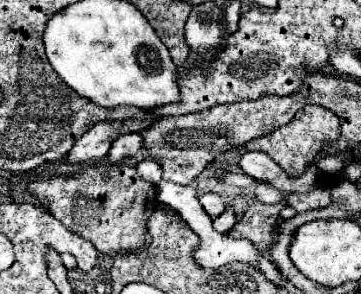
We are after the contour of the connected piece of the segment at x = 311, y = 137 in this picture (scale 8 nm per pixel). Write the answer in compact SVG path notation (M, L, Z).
M305 105L301 111L297 111L297 115L287 125L279 127L277 131L269 133L265 137L249 141L245 144L245 149L263 151L263 153L271 155L289 177L299 177L313 163L313 159L323 149L323 145L329 141L335 141L339 135L341 135L341 123L335 113L331 113L329 109L319 107L319 105Z

